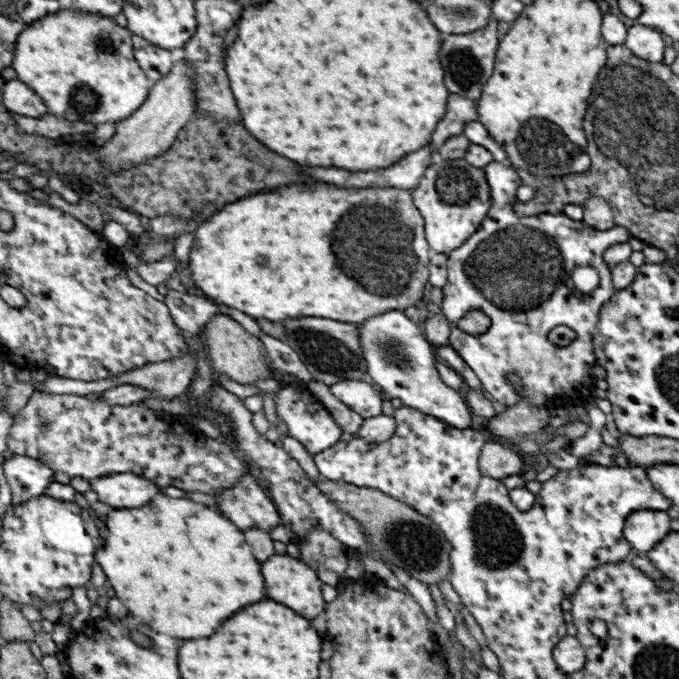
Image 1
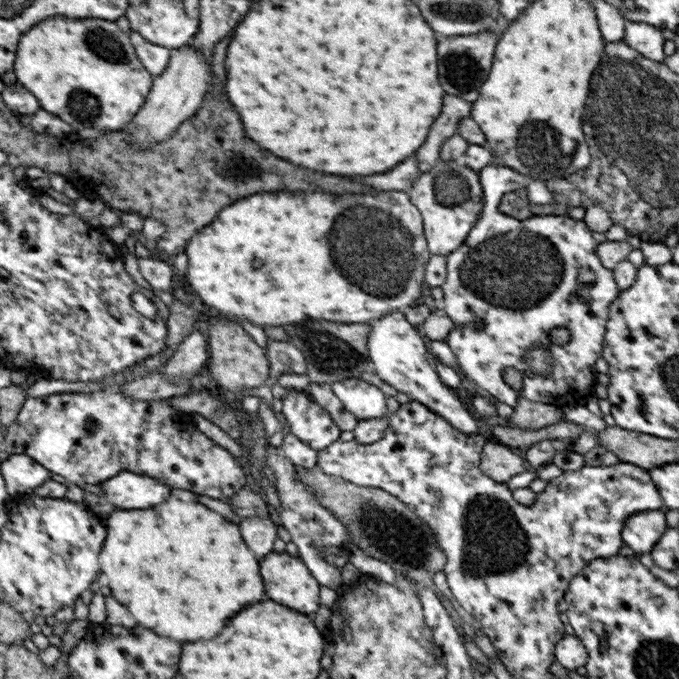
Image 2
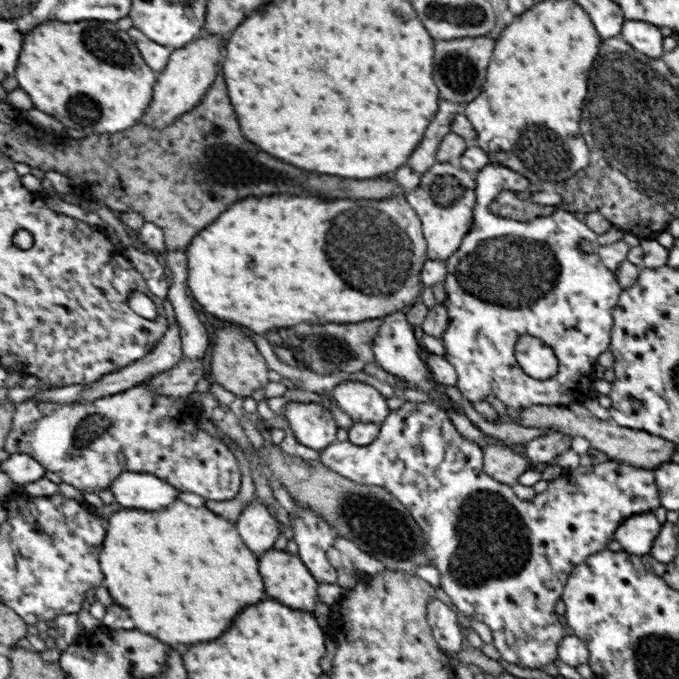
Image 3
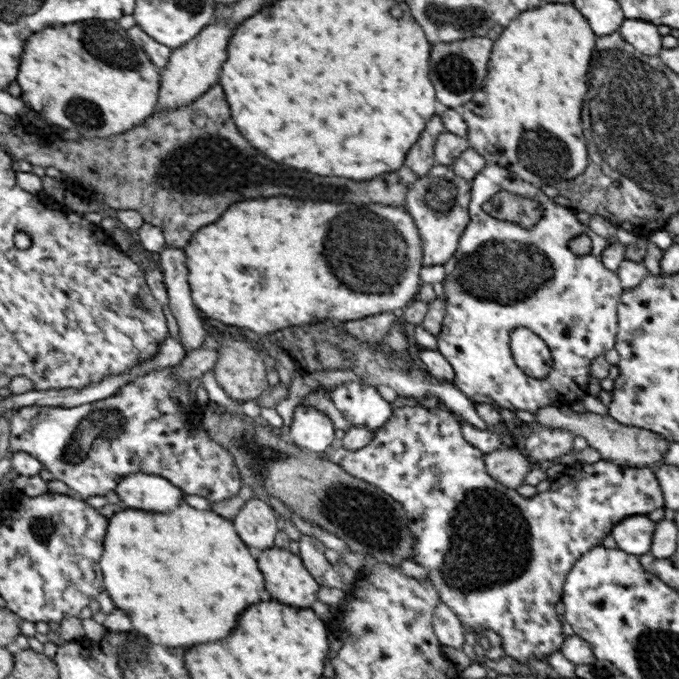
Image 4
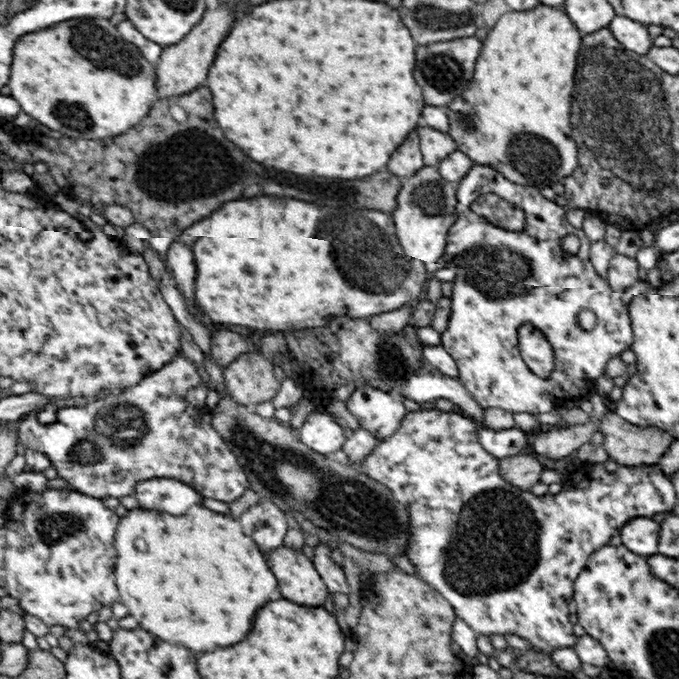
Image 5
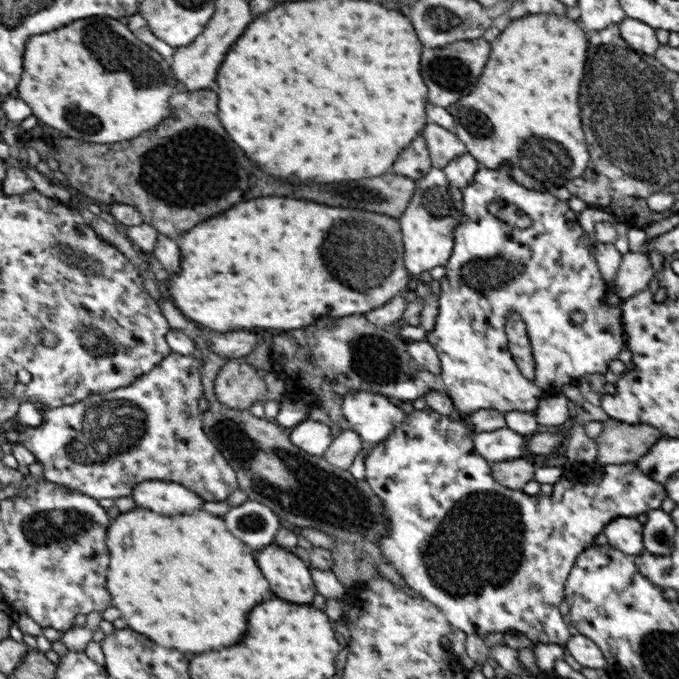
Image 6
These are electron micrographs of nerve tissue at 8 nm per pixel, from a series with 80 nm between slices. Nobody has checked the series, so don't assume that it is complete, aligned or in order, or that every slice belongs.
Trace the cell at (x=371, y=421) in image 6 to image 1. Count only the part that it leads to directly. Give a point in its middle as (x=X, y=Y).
(x=358, y=396)

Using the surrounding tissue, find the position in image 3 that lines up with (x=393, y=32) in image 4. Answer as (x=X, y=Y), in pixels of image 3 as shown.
(x=393, y=32)

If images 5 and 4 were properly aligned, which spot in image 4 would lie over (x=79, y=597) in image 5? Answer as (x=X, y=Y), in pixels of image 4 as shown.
(x=69, y=596)

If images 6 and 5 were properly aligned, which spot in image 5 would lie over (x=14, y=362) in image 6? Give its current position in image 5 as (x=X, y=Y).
(x=24, y=363)

